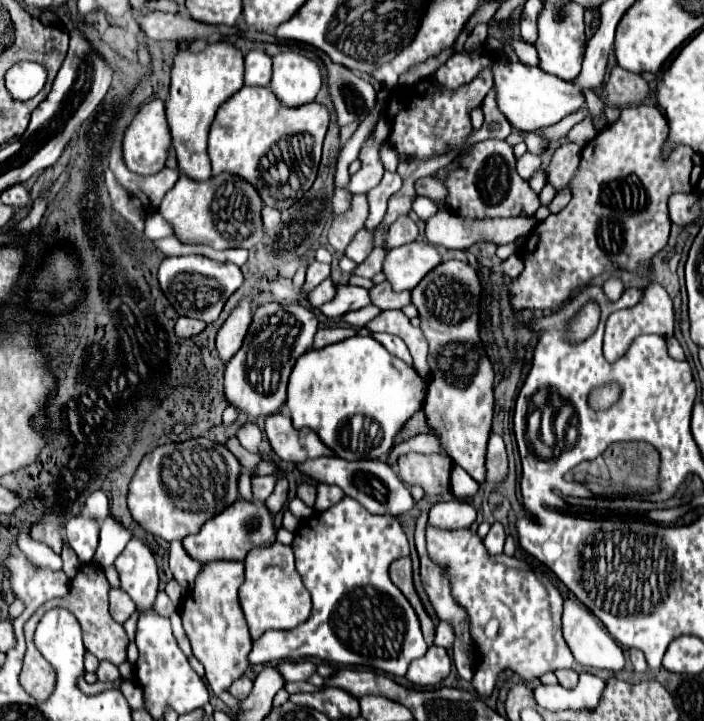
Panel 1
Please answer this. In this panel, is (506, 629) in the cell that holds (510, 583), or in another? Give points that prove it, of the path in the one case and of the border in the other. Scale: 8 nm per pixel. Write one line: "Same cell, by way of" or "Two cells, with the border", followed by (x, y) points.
Same cell, by way of (520, 606), (518, 633)

